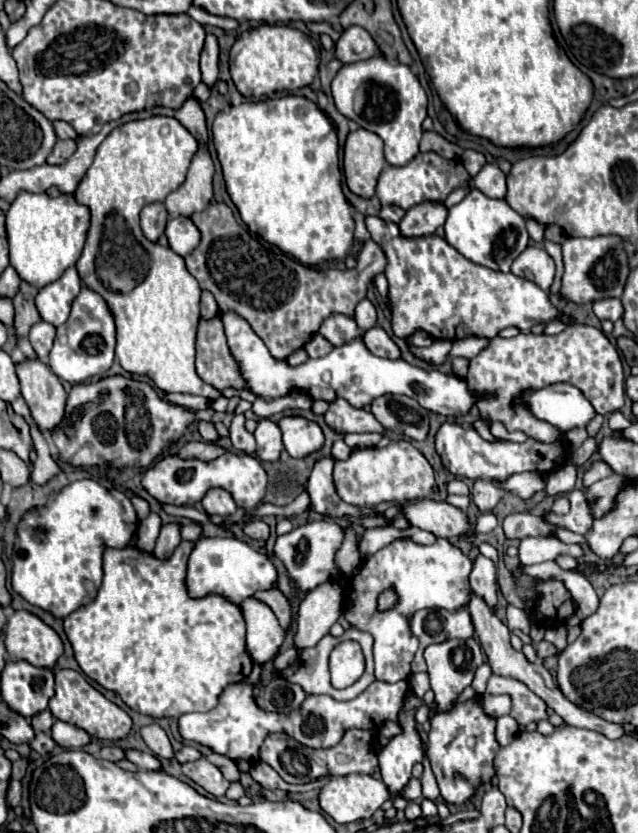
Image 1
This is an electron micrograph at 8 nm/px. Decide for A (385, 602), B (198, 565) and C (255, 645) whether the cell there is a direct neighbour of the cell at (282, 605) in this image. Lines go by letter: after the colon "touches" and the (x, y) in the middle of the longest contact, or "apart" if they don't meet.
A: apart
B: touches (263, 589)
C: touches (271, 611)

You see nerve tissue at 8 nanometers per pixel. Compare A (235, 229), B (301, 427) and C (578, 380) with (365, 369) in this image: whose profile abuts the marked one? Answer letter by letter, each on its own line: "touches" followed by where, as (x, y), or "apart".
A: touches (255, 333)
B: apart
C: touches (476, 391)

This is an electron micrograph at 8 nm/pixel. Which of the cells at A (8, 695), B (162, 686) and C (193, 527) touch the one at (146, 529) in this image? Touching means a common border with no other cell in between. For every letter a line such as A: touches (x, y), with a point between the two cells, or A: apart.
A: apart
B: touches (142, 549)
C: apart

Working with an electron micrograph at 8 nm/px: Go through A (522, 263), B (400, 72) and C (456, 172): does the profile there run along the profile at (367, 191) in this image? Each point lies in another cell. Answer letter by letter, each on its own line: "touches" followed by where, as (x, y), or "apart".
A: apart
B: touches (381, 141)
C: touches (377, 180)

